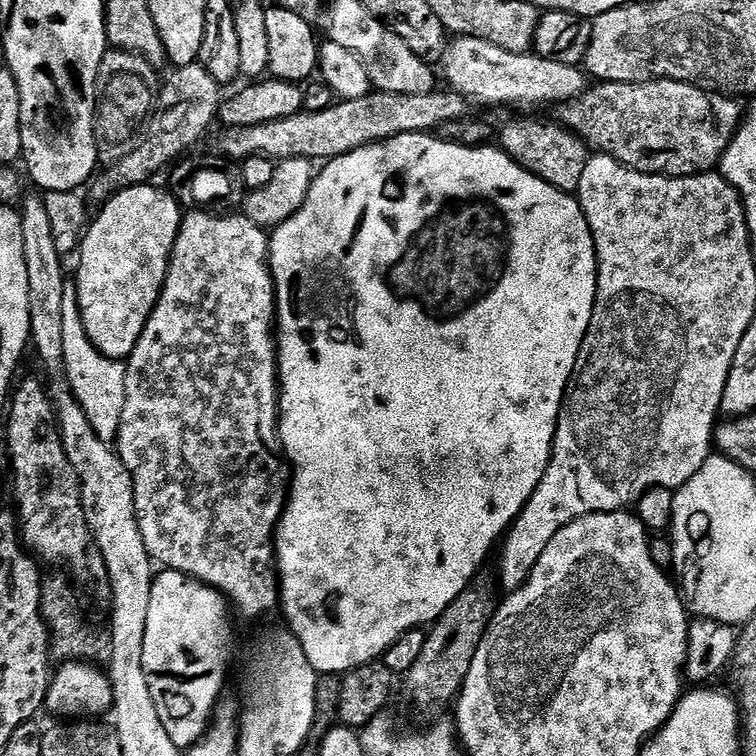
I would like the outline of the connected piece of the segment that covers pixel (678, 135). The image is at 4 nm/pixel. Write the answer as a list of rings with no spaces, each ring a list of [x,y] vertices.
[[[647,80],[641,84],[610,84],[600,82],[595,86],[585,87],[582,95],[575,96],[573,100],[567,100],[565,104],[559,105],[558,112],[560,112],[560,116],[558,116],[558,120],[569,132],[575,132],[576,135],[584,139],[585,144],[588,145],[593,153],[614,158],[618,162],[625,164],[627,168],[633,168],[639,172],[654,174],[655,176],[697,176],[703,172],[713,171],[726,154],[730,142],[735,138],[736,132],[740,128],[740,121],[742,119],[740,104],[741,101],[739,99],[731,96],[722,96],[718,92],[705,92],[703,88],[687,84],[681,80]]]

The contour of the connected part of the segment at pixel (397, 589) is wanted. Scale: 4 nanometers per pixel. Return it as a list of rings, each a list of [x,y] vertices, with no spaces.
[[[415,132],[402,134],[365,148],[354,150],[345,156],[336,156],[327,161],[324,168],[315,173],[310,190],[302,206],[286,222],[279,224],[270,236],[270,267],[272,281],[276,283],[276,322],[278,333],[278,363],[280,366],[280,438],[284,442],[284,455],[290,465],[290,495],[284,506],[284,517],[280,519],[278,535],[275,537],[276,566],[278,569],[278,587],[280,604],[284,616],[288,619],[287,631],[306,650],[310,666],[317,674],[343,674],[363,664],[379,661],[388,648],[394,646],[404,634],[423,629],[436,623],[442,613],[468,589],[468,585],[477,579],[480,567],[488,560],[488,555],[501,543],[502,537],[520,517],[520,511],[530,502],[538,482],[546,474],[552,460],[552,443],[556,437],[556,423],[560,417],[560,407],[564,404],[564,391],[572,377],[572,371],[578,358],[578,350],[586,338],[590,318],[594,314],[596,301],[596,247],[586,214],[575,195],[558,190],[547,184],[542,178],[530,174],[518,162],[514,162],[499,146],[467,148],[450,142],[442,142],[435,134]]]

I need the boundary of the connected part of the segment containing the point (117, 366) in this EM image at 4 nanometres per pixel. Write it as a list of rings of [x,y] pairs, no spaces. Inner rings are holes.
[[[68,286],[64,289],[66,304],[66,330],[62,334],[64,343],[64,367],[63,371],[68,378],[68,385],[78,398],[82,410],[86,410],[86,418],[90,418],[90,426],[102,442],[112,444],[120,432],[122,422],[122,410],[126,402],[126,374],[125,365],[118,360],[111,360],[109,356],[103,356],[93,346],[84,329],[84,323],[80,317],[80,307],[76,301],[75,287]]]

